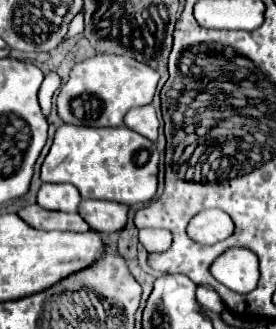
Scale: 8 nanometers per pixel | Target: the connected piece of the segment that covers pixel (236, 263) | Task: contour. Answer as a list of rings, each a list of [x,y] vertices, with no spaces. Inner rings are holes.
[[[244,246],[228,248],[224,254],[220,254],[212,262],[210,272],[220,284],[240,294],[254,290],[260,276],[256,254]]]

